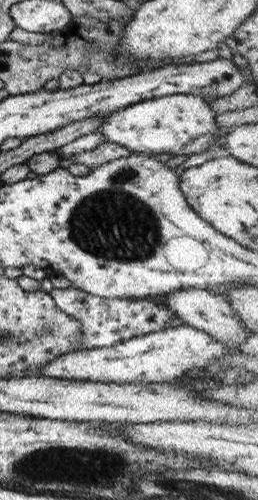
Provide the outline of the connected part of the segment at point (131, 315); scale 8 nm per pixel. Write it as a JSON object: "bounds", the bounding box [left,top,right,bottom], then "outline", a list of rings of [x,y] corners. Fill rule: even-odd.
{"bounds":[47,286,183,349],"outline":[[[72,286],[67,289],[52,289],[47,294],[52,297],[57,309],[80,323],[80,349],[109,347],[137,336],[183,324],[169,308],[160,307],[144,298],[105,299],[81,292]]]}

